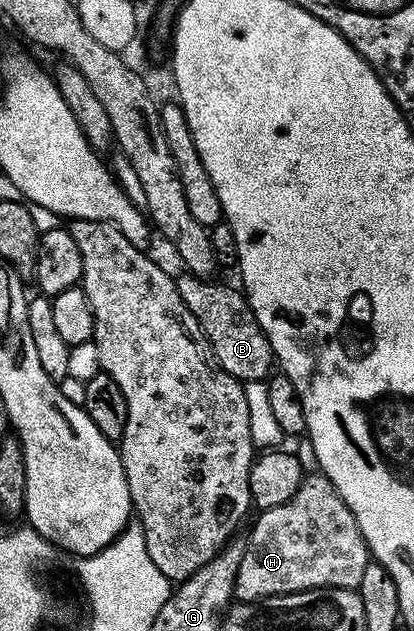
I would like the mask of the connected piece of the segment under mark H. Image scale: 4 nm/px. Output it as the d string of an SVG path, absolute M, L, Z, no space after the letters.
M325 474L303 477L300 488L284 504L257 515L254 527L246 538L244 560L240 560L240 572L236 572L234 598L239 602L258 602L277 594L291 594L301 590L319 590L325 586L335 586L345 590L355 589L364 576L364 568L372 561L372 555L364 536L356 524L356 516L344 504L336 488Z

